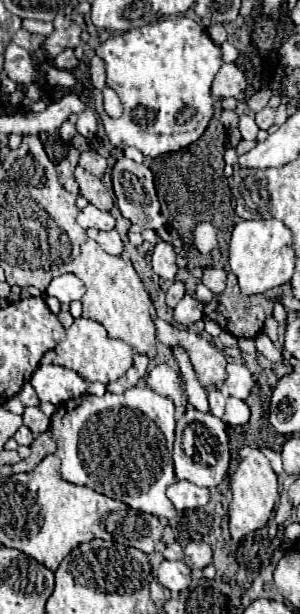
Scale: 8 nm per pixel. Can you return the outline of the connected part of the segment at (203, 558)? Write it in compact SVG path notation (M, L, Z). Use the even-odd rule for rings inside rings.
M190 541L184 549L184 561L190 569L204 569L212 563L212 549L204 541Z

